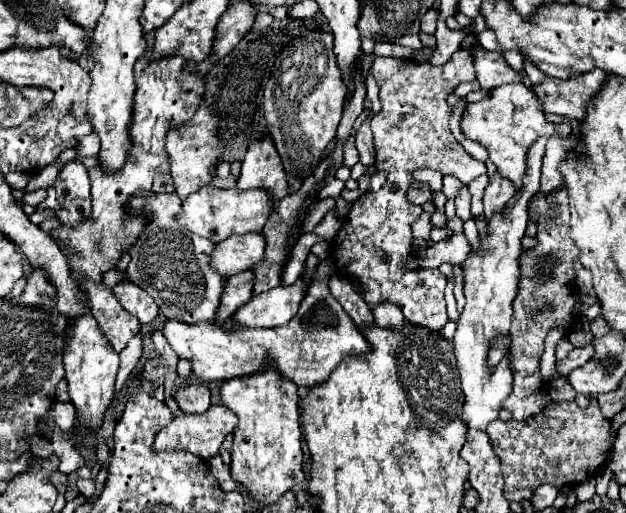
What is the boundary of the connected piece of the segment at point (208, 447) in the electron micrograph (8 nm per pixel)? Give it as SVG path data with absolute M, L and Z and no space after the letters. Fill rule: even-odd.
M210 405L208 411L204 411L202 415L188 415L188 413L180 413L174 421L170 421L158 435L154 441L154 449L158 451L174 451L178 447L184 447L186 451L190 451L192 455L198 455L202 459L210 459L214 455L218 455L218 449L224 441L226 435L230 435L236 427L238 419L234 419L234 413L228 407L222 405Z

